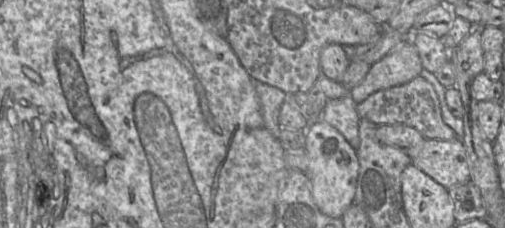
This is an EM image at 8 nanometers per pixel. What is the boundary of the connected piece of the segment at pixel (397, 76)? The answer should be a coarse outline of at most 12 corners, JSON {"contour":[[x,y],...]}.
{"contour":[[407,42],[371,65],[349,90],[359,104],[411,81],[422,69]]}

